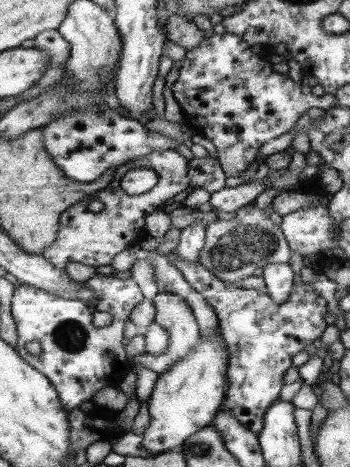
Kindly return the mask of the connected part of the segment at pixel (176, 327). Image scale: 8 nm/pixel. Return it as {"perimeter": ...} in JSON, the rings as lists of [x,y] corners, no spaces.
{"perimeter":[[[159,291],[153,298],[153,303],[157,309],[156,322],[168,331],[170,344],[164,354],[156,357],[137,355],[135,361],[140,367],[146,367],[160,375],[164,374],[166,370],[170,370],[170,366],[174,366],[182,357],[188,356],[194,350],[194,347],[197,346],[202,334],[200,333],[200,324],[194,314],[194,308],[190,306],[189,302],[182,295]]]}

